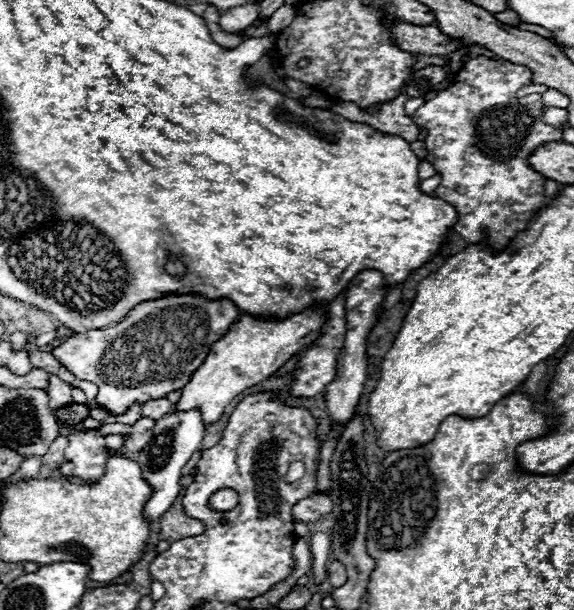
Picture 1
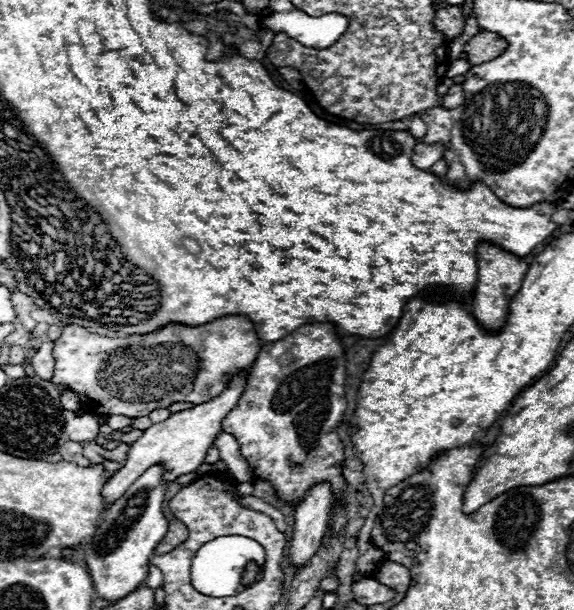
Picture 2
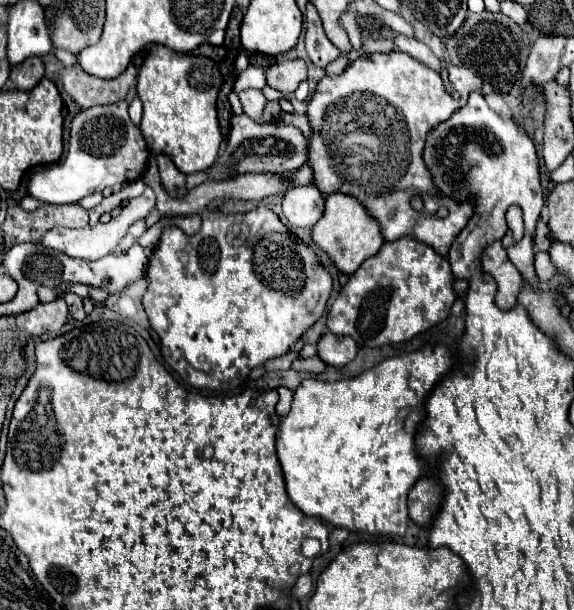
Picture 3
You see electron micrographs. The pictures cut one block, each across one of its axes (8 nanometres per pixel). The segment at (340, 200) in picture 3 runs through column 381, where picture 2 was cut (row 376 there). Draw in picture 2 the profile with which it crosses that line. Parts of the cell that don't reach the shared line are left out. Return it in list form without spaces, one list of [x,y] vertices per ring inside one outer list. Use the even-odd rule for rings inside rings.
[[[250,368],[242,370],[240,374],[232,376],[226,390],[222,394],[218,394],[216,398],[204,402],[204,404],[198,404],[190,410],[182,410],[182,412],[174,412],[170,414],[170,418],[166,418],[164,422],[160,424],[152,424],[150,428],[144,430],[144,434],[130,446],[128,450],[128,458],[126,458],[126,464],[114,472],[112,478],[108,478],[108,482],[104,484],[102,488],[102,494],[106,498],[106,504],[112,504],[116,502],[126,490],[128,486],[144,472],[148,470],[150,466],[162,462],[166,466],[166,472],[164,472],[164,480],[166,482],[174,482],[178,476],[182,474],[188,474],[188,472],[196,472],[196,469],[204,463],[206,454],[216,436],[222,432],[222,420],[224,416],[236,408],[240,396],[244,394],[246,390],[246,376],[248,376]]]

